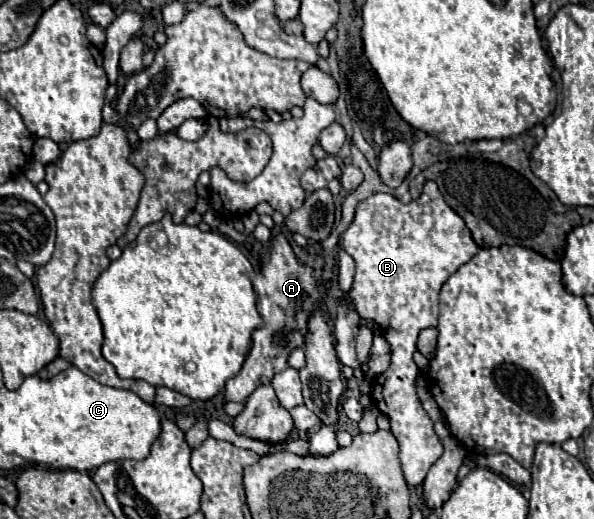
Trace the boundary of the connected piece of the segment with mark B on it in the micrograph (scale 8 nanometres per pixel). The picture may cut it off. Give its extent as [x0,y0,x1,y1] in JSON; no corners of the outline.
[342,181,478,487]

